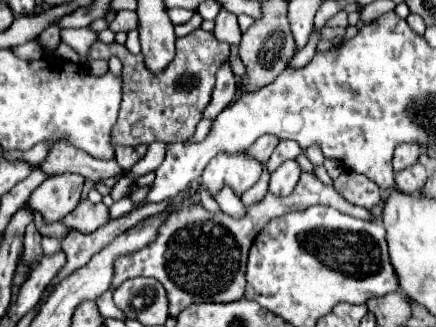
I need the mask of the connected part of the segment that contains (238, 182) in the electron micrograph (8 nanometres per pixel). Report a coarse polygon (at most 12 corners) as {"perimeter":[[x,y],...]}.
{"perimeter":[[218,154],[202,174],[216,196],[224,186],[242,196],[262,174],[262,164],[238,154]]}

